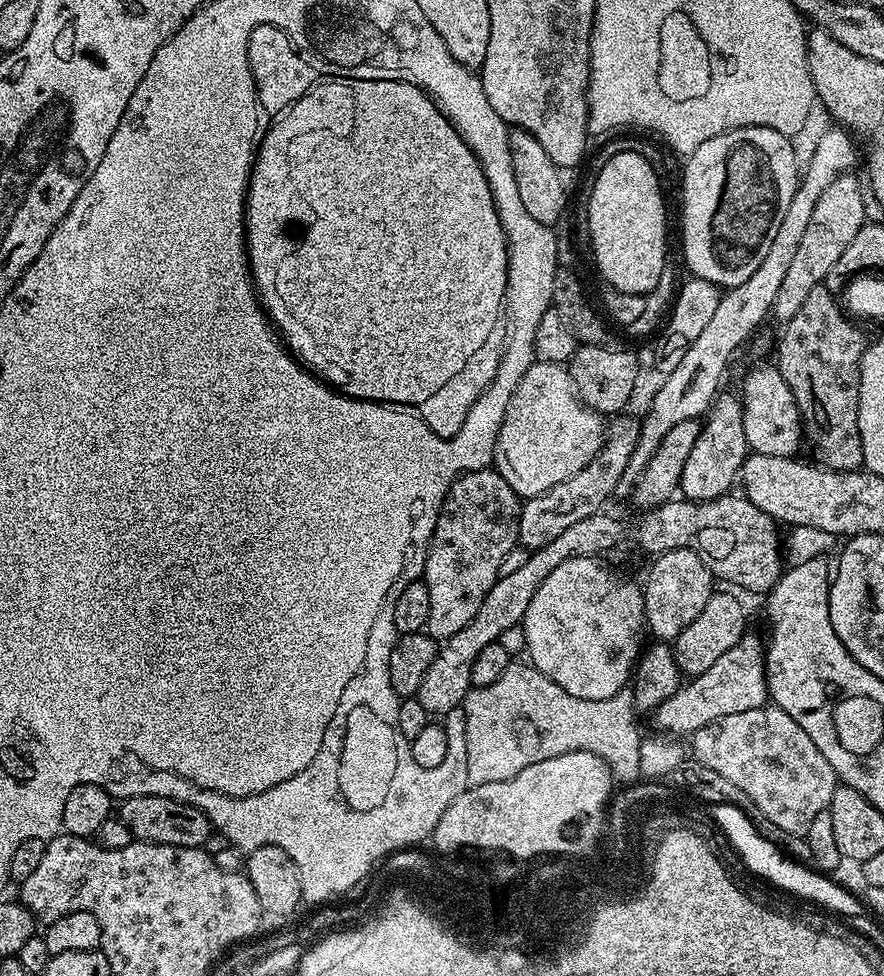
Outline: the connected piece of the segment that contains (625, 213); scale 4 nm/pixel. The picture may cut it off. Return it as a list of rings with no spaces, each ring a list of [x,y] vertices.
[[[623,152],[622,154],[614,154],[614,158],[610,158],[610,162],[606,162],[606,166],[602,166],[602,170],[590,184],[592,193],[588,199],[588,229],[592,239],[591,259],[596,259],[596,268],[600,271],[601,278],[608,283],[607,287],[609,289],[625,292],[637,298],[646,297],[658,286],[659,275],[662,274],[664,263],[670,256],[668,254],[668,212],[664,209],[664,192],[660,189],[660,180],[656,177],[656,171],[654,165],[641,152]]]

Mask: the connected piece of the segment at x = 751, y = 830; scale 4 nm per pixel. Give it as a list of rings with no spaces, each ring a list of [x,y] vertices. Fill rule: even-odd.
[[[714,804],[708,810],[709,819],[714,826],[725,836],[729,844],[734,848],[743,864],[758,877],[770,882],[771,887],[782,891],[792,897],[806,901],[810,900],[824,908],[829,913],[839,917],[854,920],[860,915],[865,915],[866,908],[860,901],[844,887],[832,881],[825,873],[815,870],[813,867],[799,862],[784,853],[776,844],[770,842],[754,827],[749,813],[738,810],[729,804]],[[806,899],[806,900],[805,900]]]

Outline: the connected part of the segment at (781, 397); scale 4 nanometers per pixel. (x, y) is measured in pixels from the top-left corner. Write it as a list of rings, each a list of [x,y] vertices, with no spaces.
[[[768,362],[750,369],[744,376],[744,393],[739,393],[738,399],[744,405],[746,442],[753,453],[774,458],[795,457],[799,453],[796,451],[800,448],[800,440],[802,444],[805,439],[804,425],[794,394],[790,394],[790,386],[786,386],[786,378],[782,378],[775,363]]]

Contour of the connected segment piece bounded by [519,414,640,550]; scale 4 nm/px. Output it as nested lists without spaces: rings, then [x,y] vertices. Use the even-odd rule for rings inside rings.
[[[620,414],[607,425],[604,433],[604,445],[600,453],[586,465],[574,478],[566,478],[566,482],[558,482],[548,492],[523,501],[520,509],[520,539],[519,543],[525,549],[541,548],[546,546],[562,530],[566,530],[573,522],[581,518],[590,518],[595,512],[601,511],[611,496],[614,496],[618,482],[630,462],[630,454],[634,454],[634,446],[638,442],[640,420],[631,420],[628,414]]]

